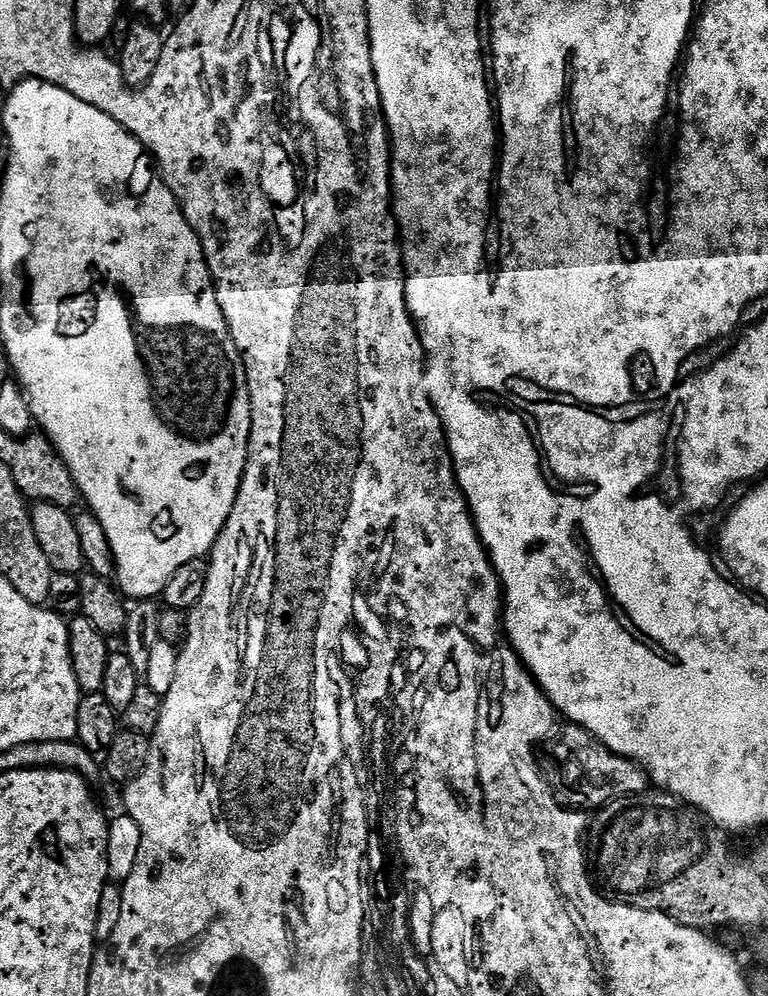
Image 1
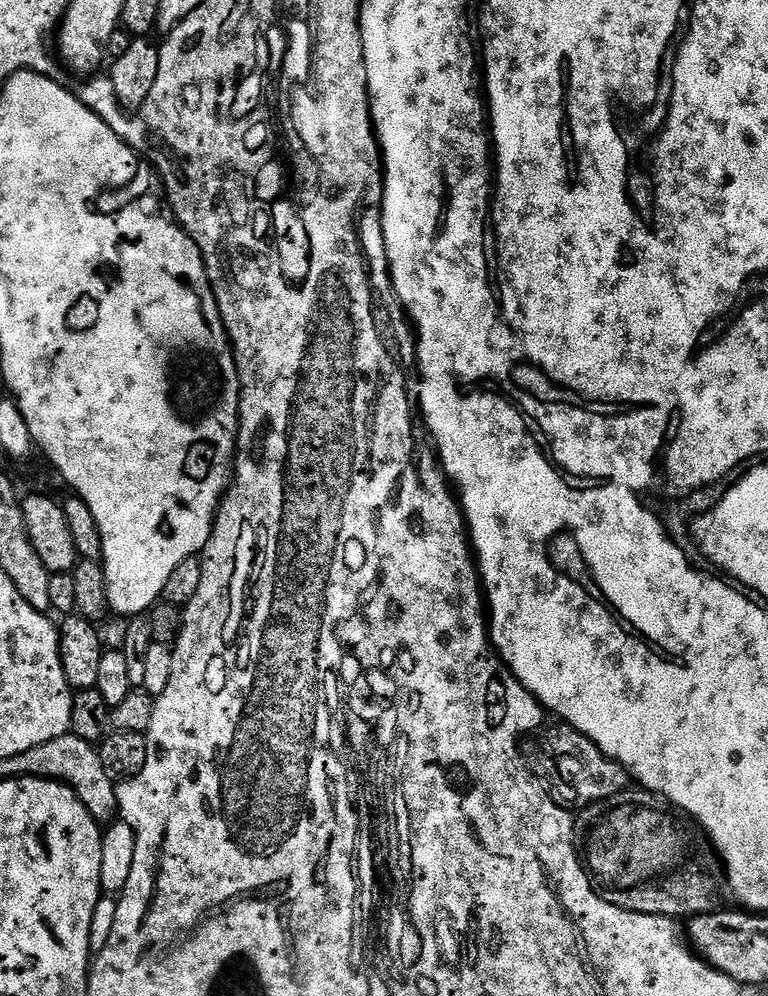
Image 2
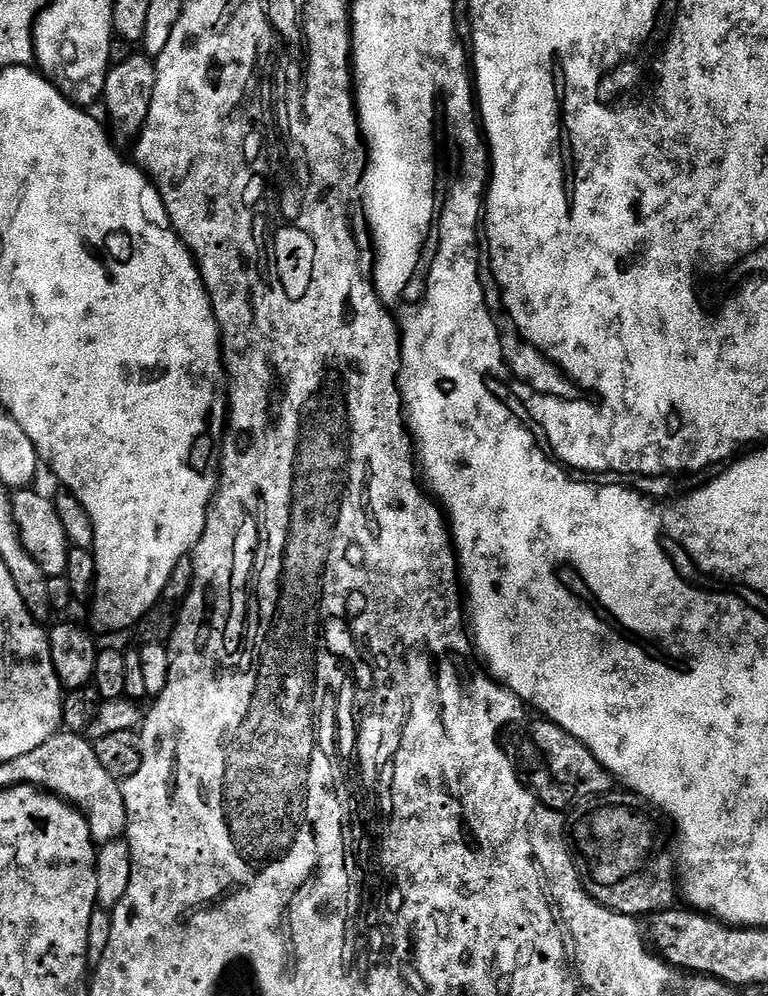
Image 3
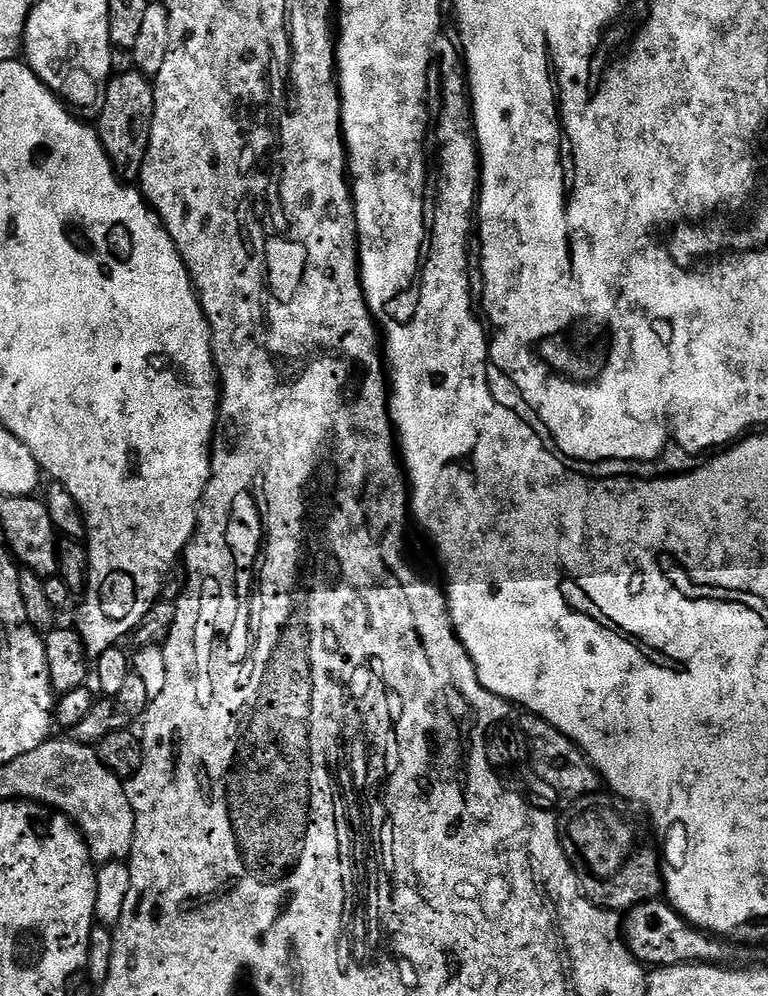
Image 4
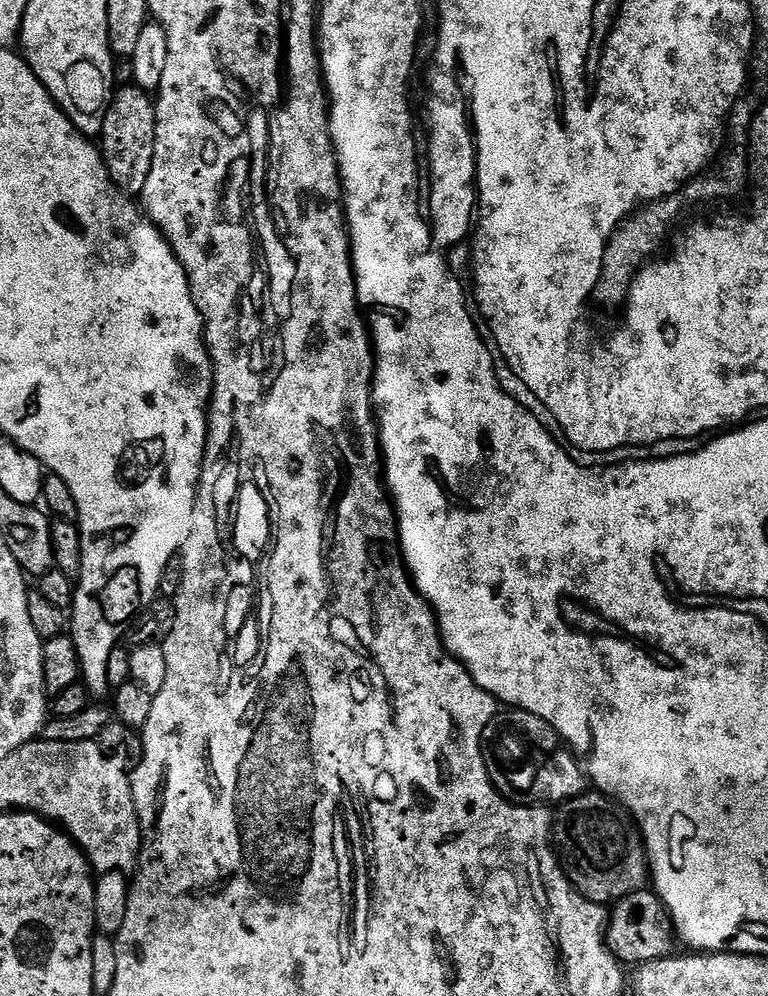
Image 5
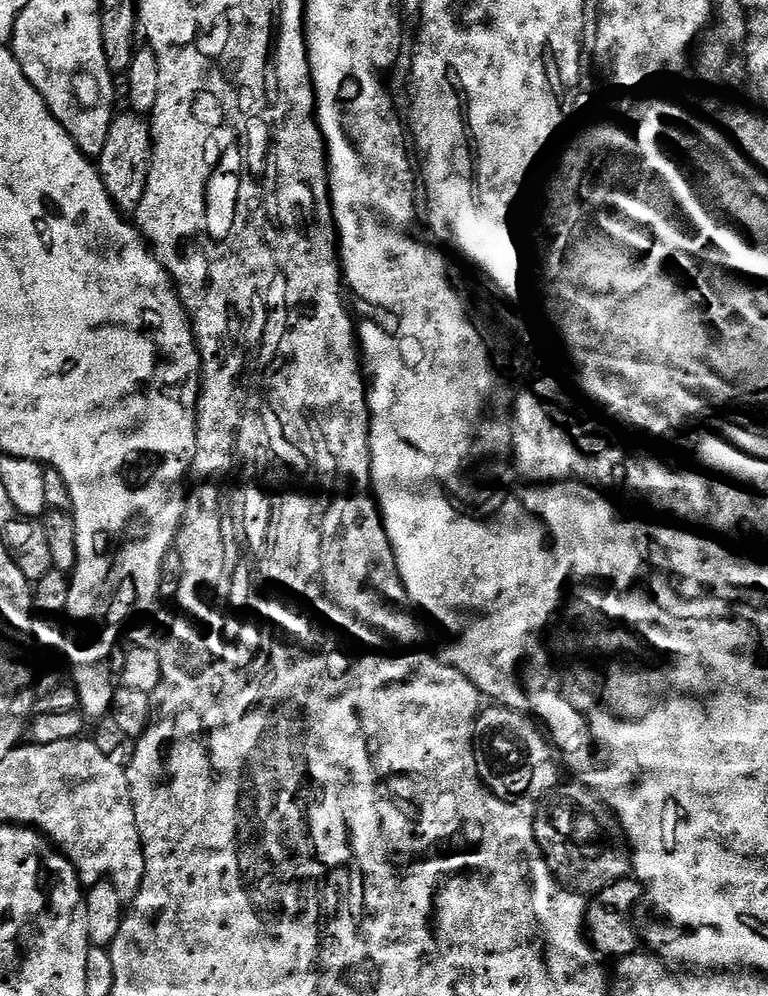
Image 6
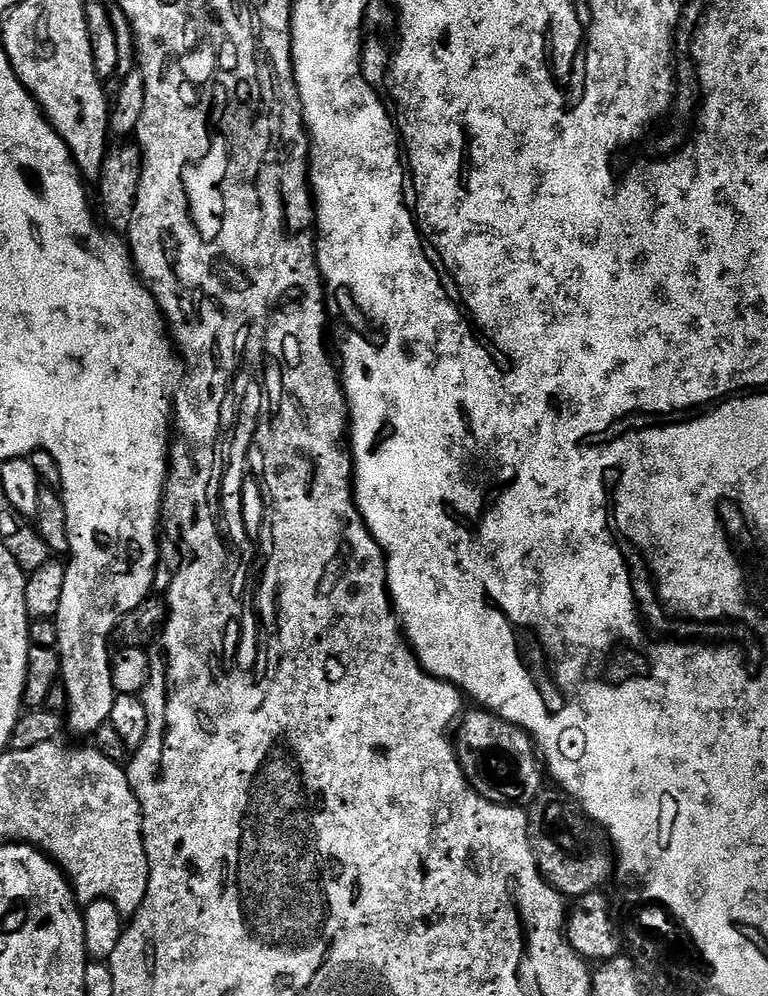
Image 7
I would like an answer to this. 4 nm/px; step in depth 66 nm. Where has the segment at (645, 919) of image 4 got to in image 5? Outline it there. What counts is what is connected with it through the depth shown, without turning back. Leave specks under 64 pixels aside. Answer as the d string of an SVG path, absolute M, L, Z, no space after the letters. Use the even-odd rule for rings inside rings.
M641 890L616 901L606 920L606 939L608 951L624 966L639 966L671 956L675 949L672 947L678 944L664 904L652 890Z

